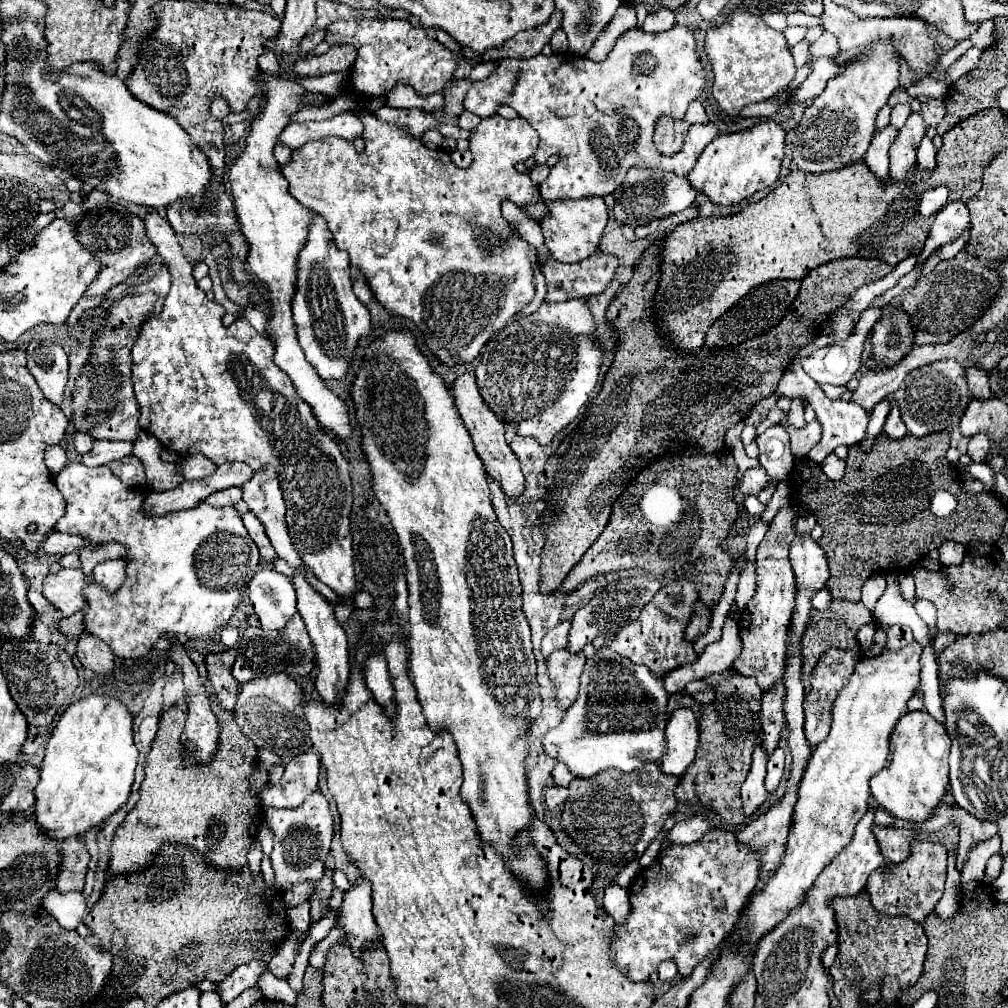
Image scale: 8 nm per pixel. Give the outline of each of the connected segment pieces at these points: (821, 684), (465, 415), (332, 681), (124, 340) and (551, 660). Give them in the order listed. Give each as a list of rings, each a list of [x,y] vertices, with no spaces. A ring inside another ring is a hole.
[[[826,650],[818,664],[814,666],[814,672],[810,676],[810,688],[804,692],[804,734],[806,734],[806,740],[810,744],[820,744],[828,732],[830,732],[830,722],[832,722],[832,716],[830,716],[830,706],[836,698],[836,694],[840,692],[840,688],[848,682],[850,674],[854,674],[854,664],[862,658],[862,652],[860,650]]]
[[[464,372],[462,376],[456,378],[454,382],[454,402],[456,402],[456,408],[458,408],[458,414],[474,442],[474,448],[478,452],[478,456],[482,458],[484,466],[486,466],[486,472],[488,476],[500,484],[500,488],[504,490],[506,498],[516,502],[522,492],[524,492],[524,476],[522,476],[522,470],[520,470],[520,462],[516,460],[514,452],[510,450],[510,446],[506,444],[504,440],[504,424],[494,416],[492,410],[488,410],[482,402],[482,396],[478,392],[478,386],[476,386],[476,378],[472,372]]]
[[[296,572],[294,576],[294,588],[298,594],[298,612],[306,624],[306,630],[312,638],[312,644],[316,648],[316,676],[314,676],[314,690],[320,694],[320,698],[326,704],[332,702],[340,702],[346,686],[348,686],[348,678],[350,678],[350,658],[348,658],[348,642],[346,642],[346,634],[342,630],[342,626],[336,622],[334,618],[334,606],[324,600],[304,578],[302,572]]]
[[[146,292],[140,296],[122,296],[114,300],[106,310],[106,324],[92,336],[92,354],[82,366],[76,378],[72,394],[72,426],[74,432],[86,432],[94,440],[130,440],[134,442],[140,434],[140,408],[132,390],[132,356],[130,350],[136,344],[142,324],[152,316],[156,294]]]
[[[560,648],[548,656],[548,674],[556,682],[556,700],[560,708],[568,708],[578,694],[580,686],[580,674],[584,670],[586,656],[572,654],[568,648]]]

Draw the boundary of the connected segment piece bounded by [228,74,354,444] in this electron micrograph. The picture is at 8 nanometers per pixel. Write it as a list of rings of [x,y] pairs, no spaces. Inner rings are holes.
[[[260,74],[260,80],[262,80],[266,104],[252,122],[250,134],[246,138],[246,150],[230,166],[228,182],[232,188],[232,198],[240,228],[246,240],[250,242],[250,252],[248,252],[250,272],[258,278],[258,282],[266,288],[268,294],[270,318],[266,322],[266,334],[276,344],[274,362],[282,372],[288,374],[296,394],[304,402],[308,402],[320,428],[326,434],[330,434],[338,444],[348,444],[354,434],[350,426],[348,406],[344,400],[340,400],[334,392],[326,388],[324,380],[306,362],[292,320],[292,298],[296,294],[296,278],[298,278],[298,254],[306,246],[308,226],[312,222],[314,212],[300,206],[300,202],[296,202],[296,198],[288,192],[288,180],[282,178],[278,170],[278,162],[272,154],[280,132],[284,130],[284,126],[290,124],[290,116],[306,106],[304,96],[308,92],[296,82],[290,82],[286,78]]]

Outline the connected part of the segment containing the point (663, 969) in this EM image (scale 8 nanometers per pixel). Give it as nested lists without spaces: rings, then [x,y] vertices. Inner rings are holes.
[[[673,960],[664,961],[658,966],[658,977],[662,981],[670,982],[677,974],[678,969]]]

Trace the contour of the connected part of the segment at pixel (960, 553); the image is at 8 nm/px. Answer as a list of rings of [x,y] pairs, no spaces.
[[[944,542],[944,546],[940,546],[938,552],[940,552],[940,562],[948,566],[948,564],[960,564],[966,554],[966,548],[960,546],[958,542]]]

